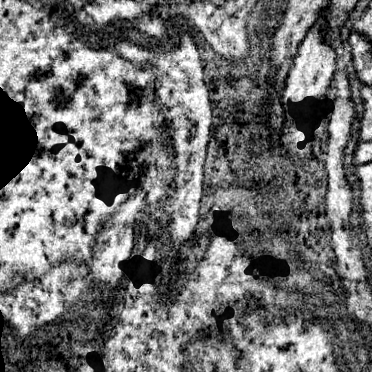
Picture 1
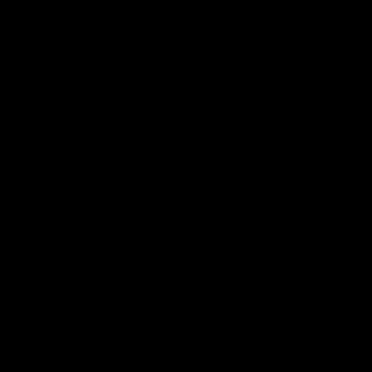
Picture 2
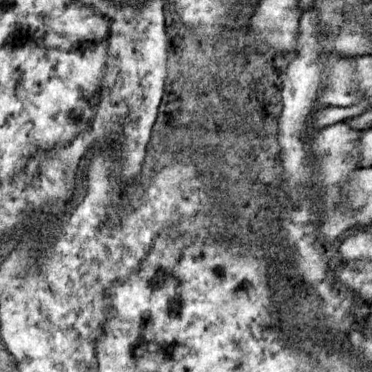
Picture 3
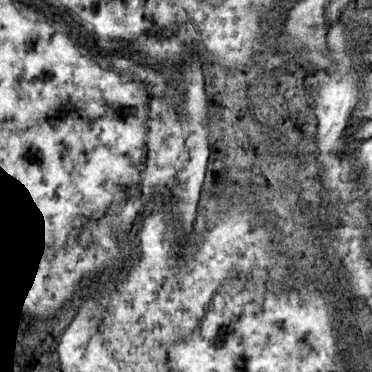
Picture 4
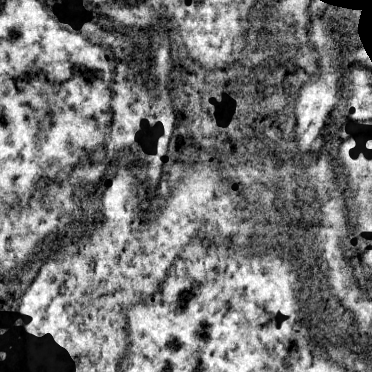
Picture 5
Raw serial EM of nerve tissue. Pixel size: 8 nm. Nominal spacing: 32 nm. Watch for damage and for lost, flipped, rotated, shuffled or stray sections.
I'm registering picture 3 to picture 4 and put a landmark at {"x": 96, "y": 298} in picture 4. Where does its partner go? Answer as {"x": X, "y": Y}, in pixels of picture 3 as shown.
{"x": 38, "y": 228}

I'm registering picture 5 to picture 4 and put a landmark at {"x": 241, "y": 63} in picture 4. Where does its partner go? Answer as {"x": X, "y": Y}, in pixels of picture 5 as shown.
{"x": 220, "y": 60}

